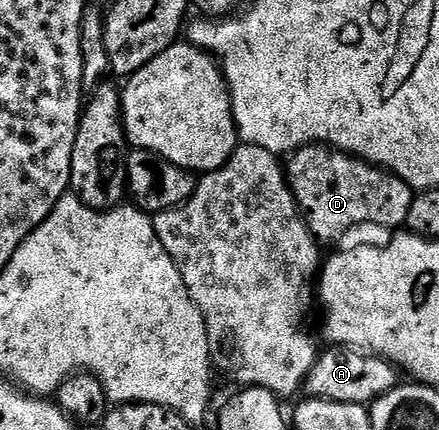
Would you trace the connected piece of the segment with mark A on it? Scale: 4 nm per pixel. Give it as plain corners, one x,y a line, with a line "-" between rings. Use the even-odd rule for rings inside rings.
333,345
317,357
314,368
310,368
304,390
308,398
324,398
327,402
342,404
371,404
384,394
391,392
398,384
397,367
378,354
346,346

